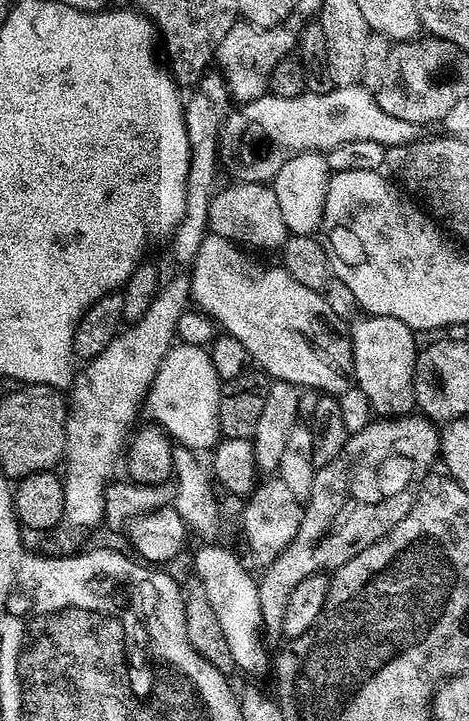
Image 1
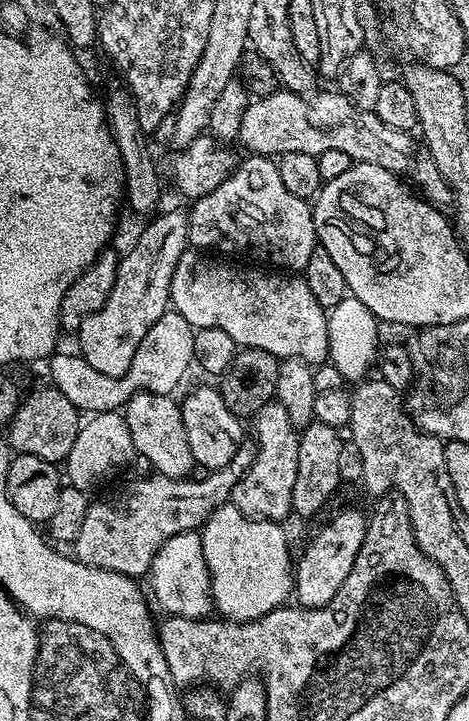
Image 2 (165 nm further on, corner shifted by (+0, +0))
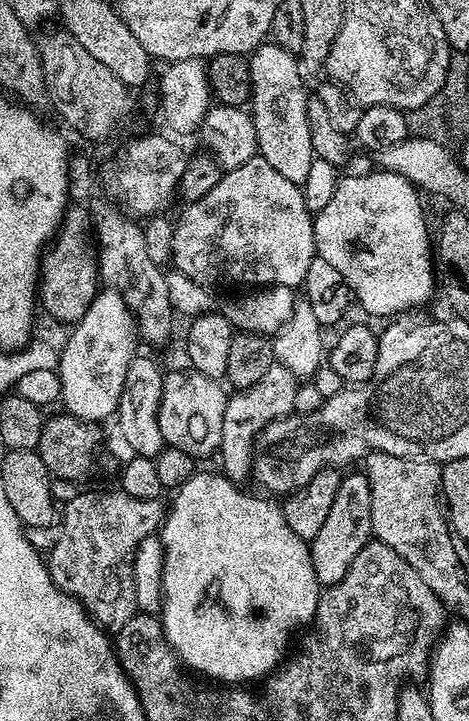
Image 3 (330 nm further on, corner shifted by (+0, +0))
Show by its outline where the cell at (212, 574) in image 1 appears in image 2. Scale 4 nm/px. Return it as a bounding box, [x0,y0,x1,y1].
[151,531,213,620]

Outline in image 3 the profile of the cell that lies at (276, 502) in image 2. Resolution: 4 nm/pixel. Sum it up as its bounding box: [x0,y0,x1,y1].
[218,364,298,484]

